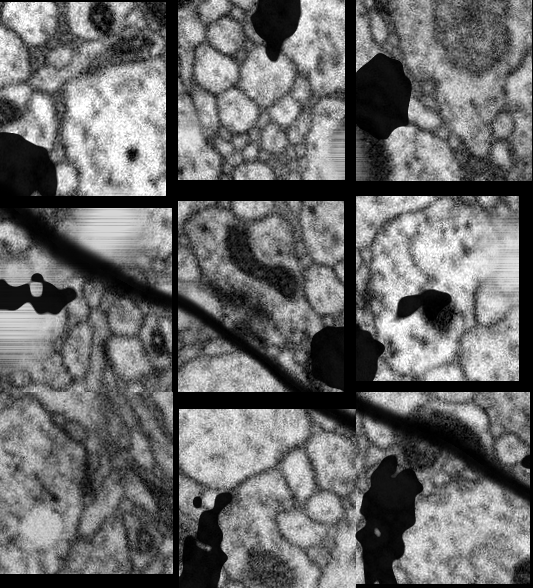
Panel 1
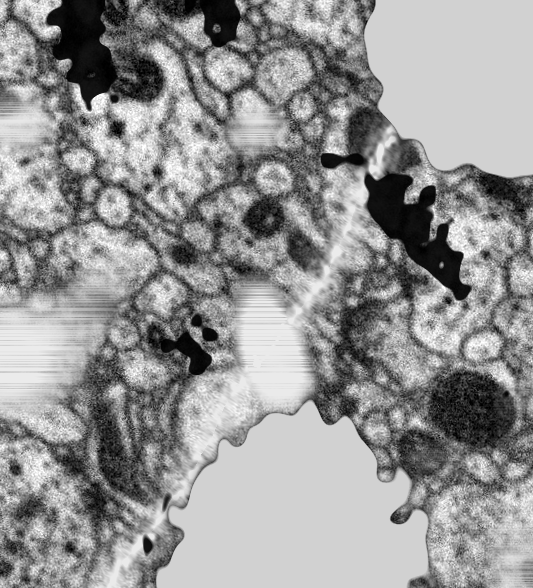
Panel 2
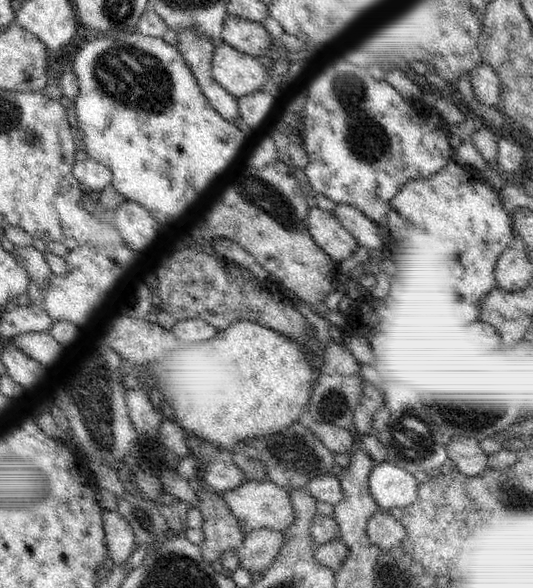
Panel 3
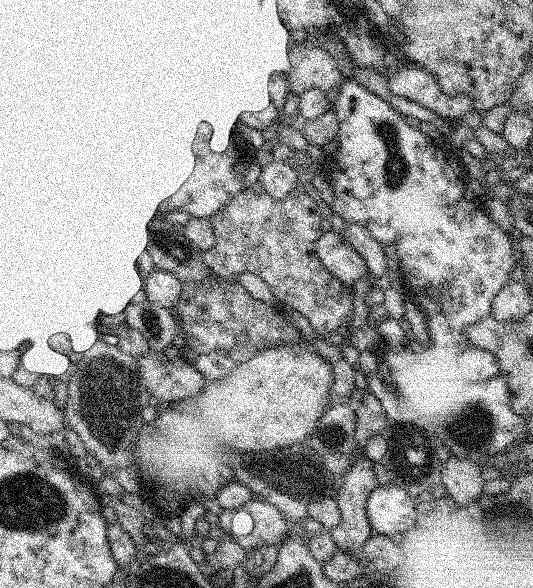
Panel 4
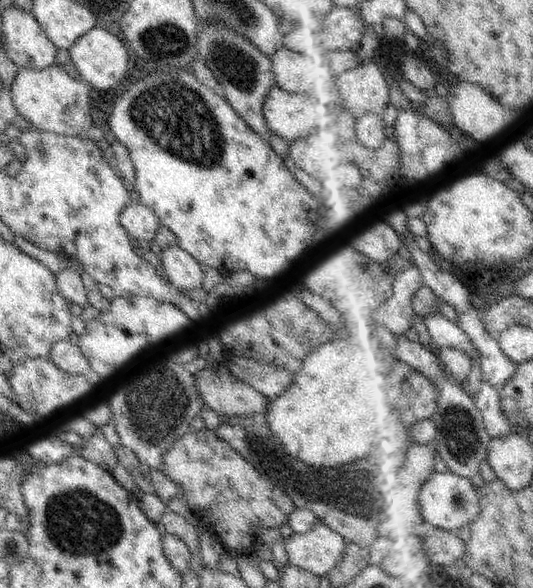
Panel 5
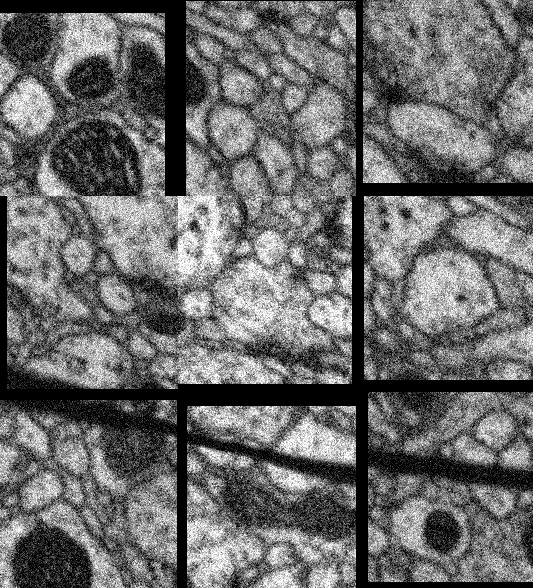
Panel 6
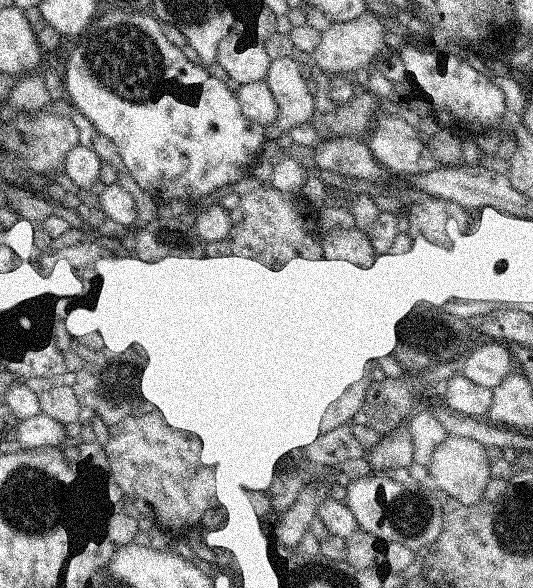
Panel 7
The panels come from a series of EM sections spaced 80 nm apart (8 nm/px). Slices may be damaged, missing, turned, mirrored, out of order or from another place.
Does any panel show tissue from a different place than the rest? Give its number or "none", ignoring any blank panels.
none

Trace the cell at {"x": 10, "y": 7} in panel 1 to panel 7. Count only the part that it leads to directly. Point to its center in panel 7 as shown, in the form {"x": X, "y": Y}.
{"x": 69, "y": 4}

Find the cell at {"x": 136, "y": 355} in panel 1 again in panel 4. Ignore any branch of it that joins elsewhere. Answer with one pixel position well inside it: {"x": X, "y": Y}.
{"x": 172, "y": 380}

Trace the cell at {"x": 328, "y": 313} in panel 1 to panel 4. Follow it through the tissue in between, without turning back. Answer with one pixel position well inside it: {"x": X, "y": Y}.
{"x": 335, "y": 252}

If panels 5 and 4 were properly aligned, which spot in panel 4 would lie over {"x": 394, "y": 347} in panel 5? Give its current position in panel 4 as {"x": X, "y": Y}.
{"x": 356, "y": 361}

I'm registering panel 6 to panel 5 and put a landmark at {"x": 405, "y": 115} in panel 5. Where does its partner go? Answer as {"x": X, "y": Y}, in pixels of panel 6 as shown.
{"x": 347, "y": 152}

